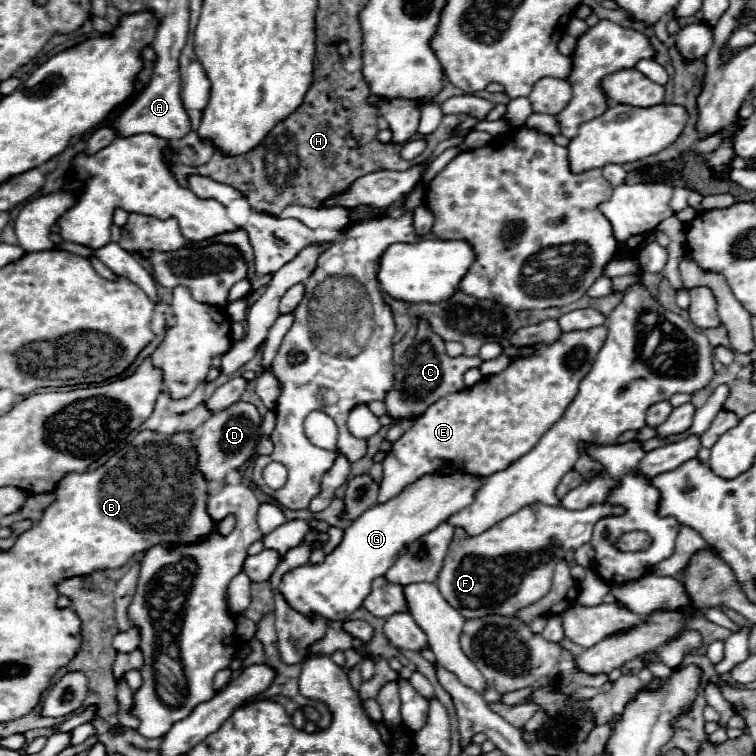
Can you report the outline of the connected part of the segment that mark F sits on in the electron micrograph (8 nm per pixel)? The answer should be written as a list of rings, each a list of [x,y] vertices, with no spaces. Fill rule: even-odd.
[[[600,503],[582,511],[528,505],[482,535],[458,541],[450,557],[446,557],[436,585],[442,597],[466,619],[486,617],[490,613],[514,615],[550,591],[554,565],[562,561],[568,551],[590,541],[592,527],[600,517],[614,513],[622,513],[622,509]]]

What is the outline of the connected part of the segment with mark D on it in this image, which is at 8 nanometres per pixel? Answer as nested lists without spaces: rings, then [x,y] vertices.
[[[236,401],[228,409],[222,409],[210,415],[210,419],[200,427],[198,441],[196,441],[200,469],[208,481],[212,479],[222,481],[230,469],[238,469],[248,457],[252,457],[256,439],[260,439],[260,421],[262,417],[256,405],[248,401]]]

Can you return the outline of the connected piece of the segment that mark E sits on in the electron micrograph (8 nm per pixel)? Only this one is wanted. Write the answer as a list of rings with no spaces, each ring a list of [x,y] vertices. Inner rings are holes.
[[[606,327],[564,333],[552,345],[534,345],[536,351],[532,357],[512,359],[512,363],[502,373],[488,375],[474,387],[468,387],[460,393],[452,393],[450,397],[442,397],[434,405],[430,405],[426,413],[412,425],[412,429],[408,429],[408,433],[404,433],[392,445],[392,451],[382,461],[384,475],[380,481],[378,503],[390,501],[406,485],[410,485],[410,481],[416,481],[426,473],[432,473],[444,463],[462,465],[470,473],[488,477],[498,469],[506,469],[510,461],[516,461],[518,457],[526,455],[538,443],[542,433],[546,433],[562,417],[562,413],[574,399],[574,393],[578,393],[580,379],[590,371],[590,365],[594,363],[598,349],[604,345],[604,339],[606,339]],[[516,403],[524,403],[518,413],[516,413]]]

